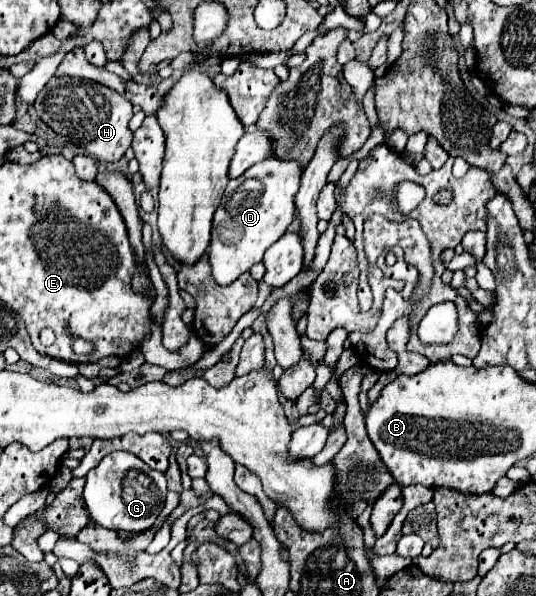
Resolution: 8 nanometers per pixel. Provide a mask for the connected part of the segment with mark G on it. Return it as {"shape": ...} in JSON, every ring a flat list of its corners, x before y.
{"shape":[[111,452,85,476,83,500,91,518,109,530,141,532,155,524,163,510,167,480,159,470,149,468,141,458,129,452]]}

